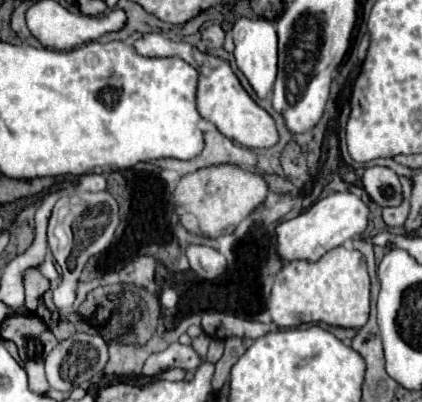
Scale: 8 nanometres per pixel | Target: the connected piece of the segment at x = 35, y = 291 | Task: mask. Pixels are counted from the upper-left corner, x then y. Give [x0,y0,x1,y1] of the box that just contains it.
[24,268,50,312]

